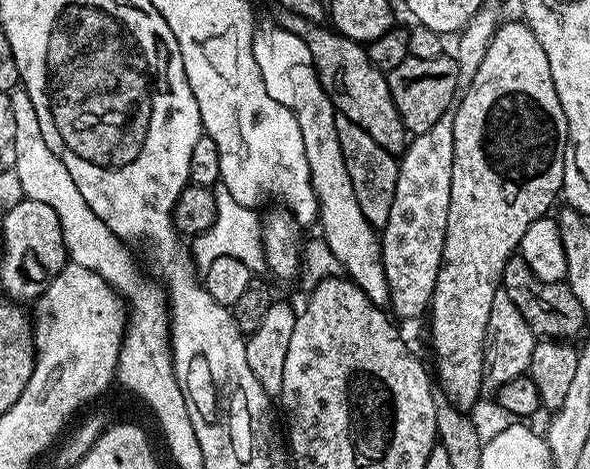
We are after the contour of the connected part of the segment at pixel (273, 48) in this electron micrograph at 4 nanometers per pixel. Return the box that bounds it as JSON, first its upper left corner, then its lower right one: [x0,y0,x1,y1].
[253,21,389,306]

